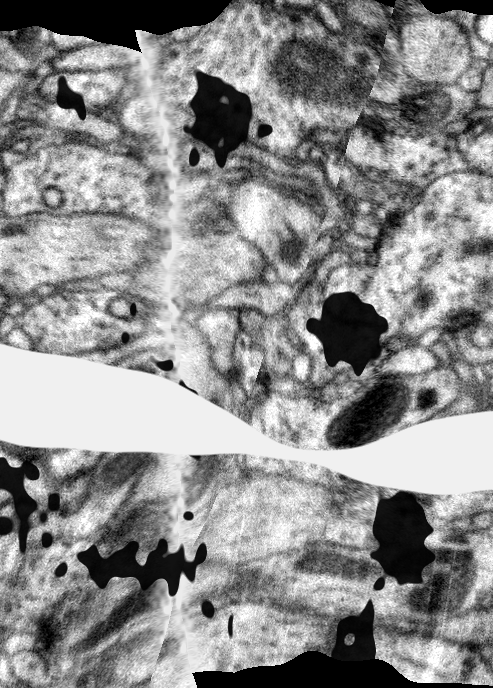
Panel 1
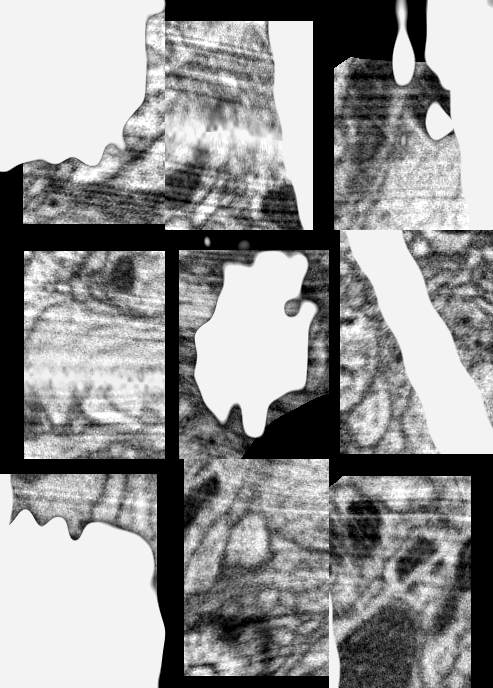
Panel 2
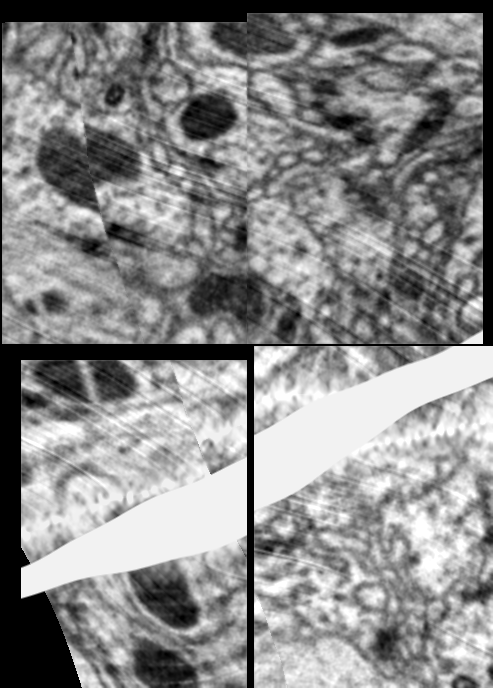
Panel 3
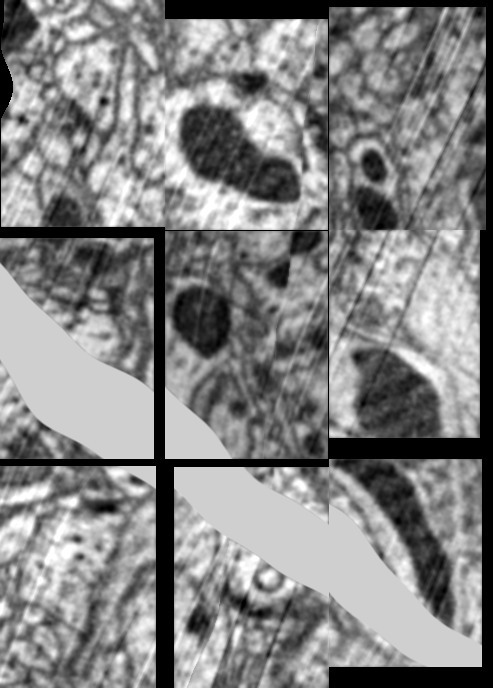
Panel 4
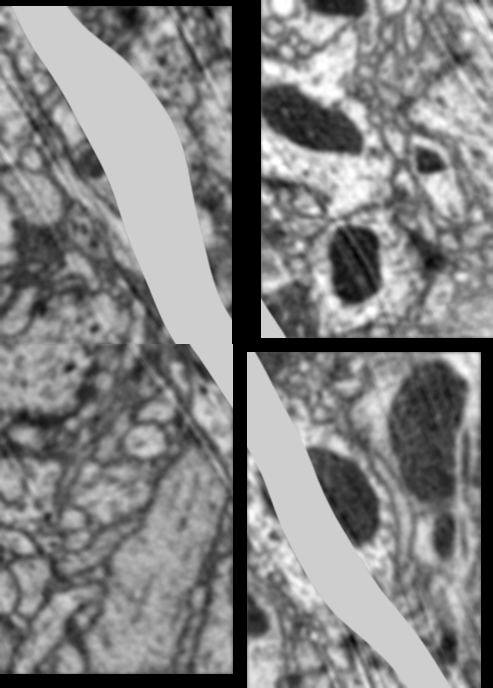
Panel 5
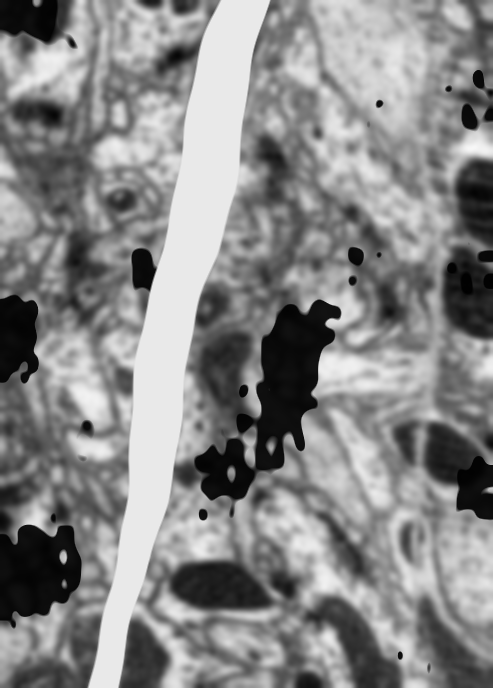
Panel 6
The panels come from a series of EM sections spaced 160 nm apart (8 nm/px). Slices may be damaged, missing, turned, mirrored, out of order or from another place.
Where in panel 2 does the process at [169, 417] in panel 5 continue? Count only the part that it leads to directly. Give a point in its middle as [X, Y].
[94, 404]

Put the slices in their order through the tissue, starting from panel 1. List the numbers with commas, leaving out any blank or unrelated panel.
1, 4, 2, 5, 3, 6

